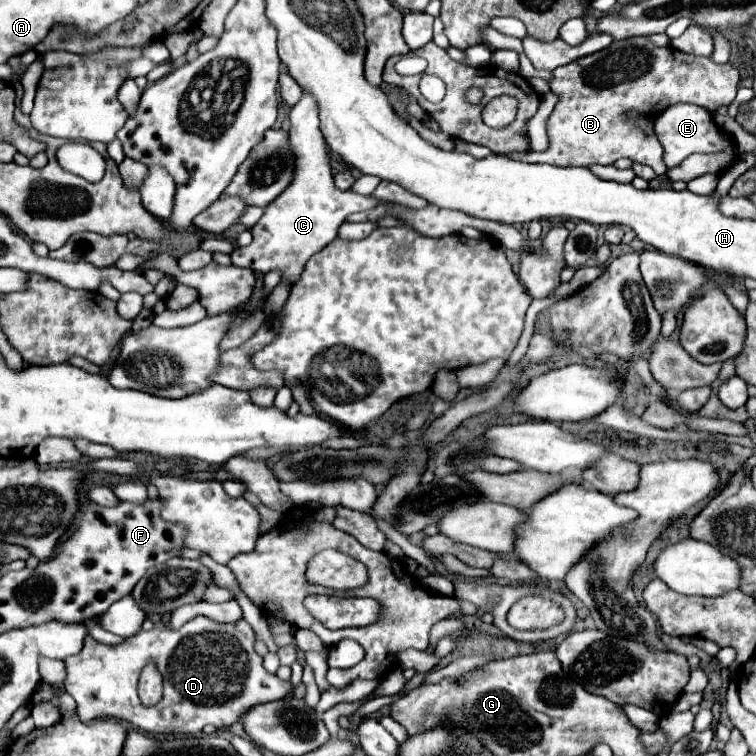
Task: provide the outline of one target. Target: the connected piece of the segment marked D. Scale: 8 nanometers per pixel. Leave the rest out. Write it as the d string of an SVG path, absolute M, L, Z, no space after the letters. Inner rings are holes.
M195 616L187 624L183 624L179 630L169 628L169 624L159 624L149 632L139 632L131 638L127 638L123 644L107 646L97 642L95 638L85 638L85 646L79 654L69 656L65 660L67 664L67 678L63 682L65 690L75 698L77 702L77 716L81 722L89 722L93 718L117 718L127 720L133 724L133 728L145 732L153 738L179 738L185 734L199 734L207 724L213 724L215 728L227 728L235 724L241 714L255 704L281 700L293 692L291 682L279 680L275 674L269 674L263 668L261 656L253 650L255 644L255 632L245 622L245 618L237 620L235 624L229 624L227 630L219 630L219 624L209 620L207 616ZM155 662L157 670L163 676L163 700L155 706L143 706L137 696L137 678L145 664Z

